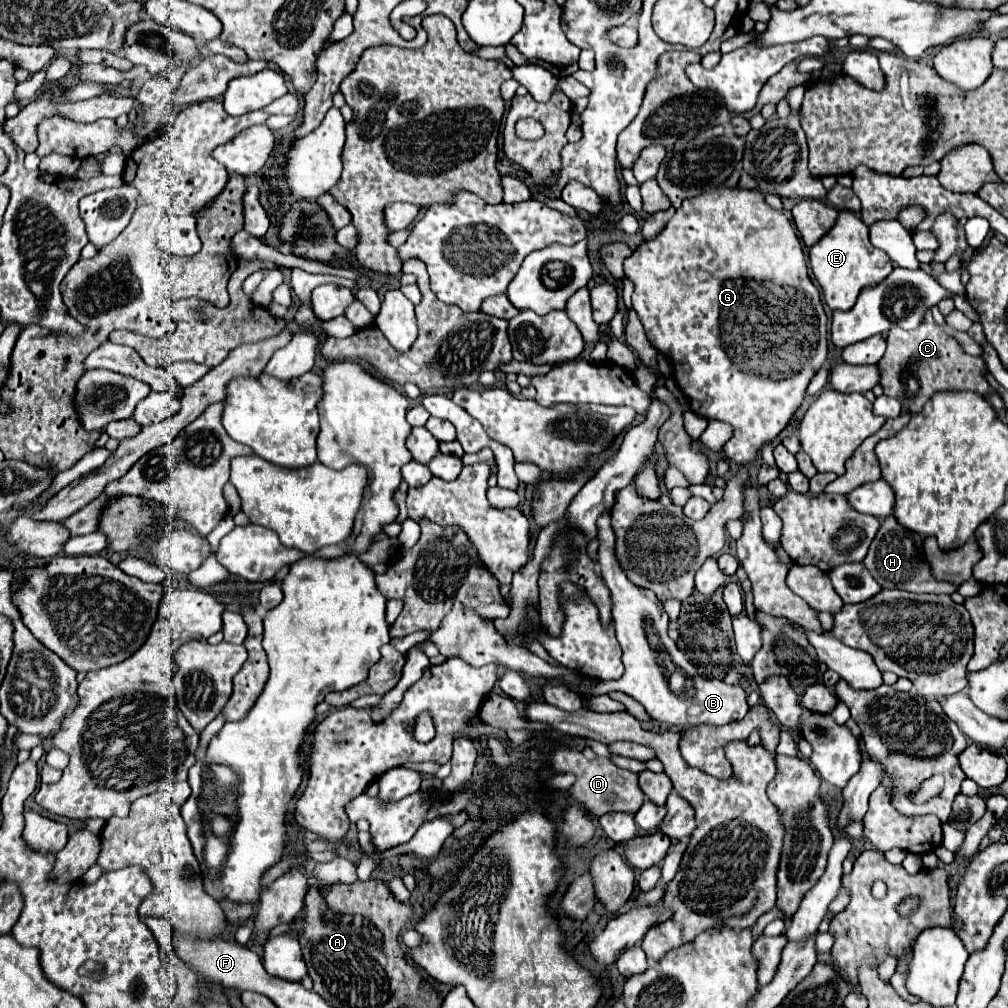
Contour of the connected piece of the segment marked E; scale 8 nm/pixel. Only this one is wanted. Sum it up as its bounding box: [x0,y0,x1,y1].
[810,212,894,310]

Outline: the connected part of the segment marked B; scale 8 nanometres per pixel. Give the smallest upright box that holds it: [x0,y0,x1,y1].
[590,514,748,728]

